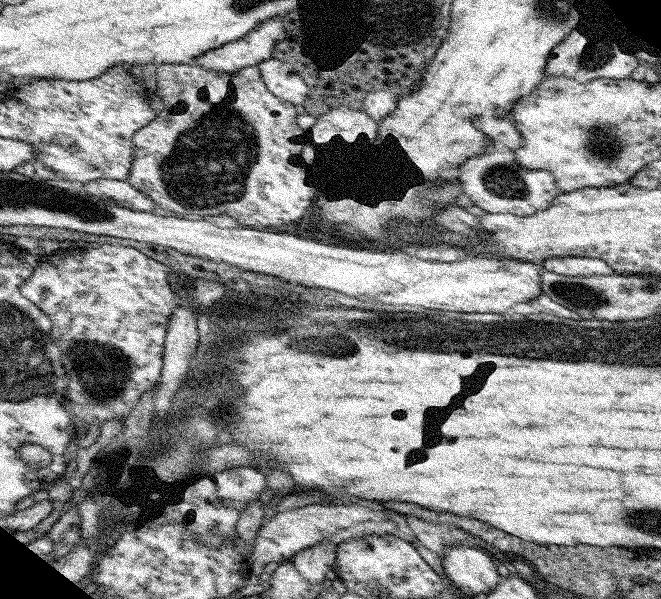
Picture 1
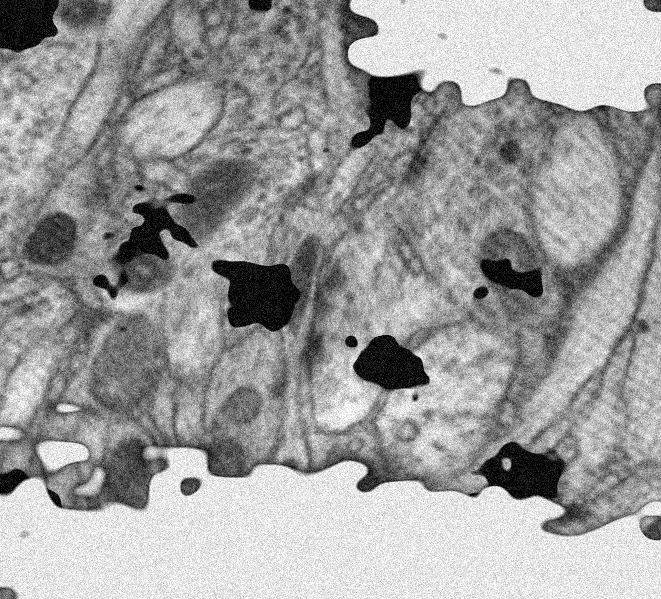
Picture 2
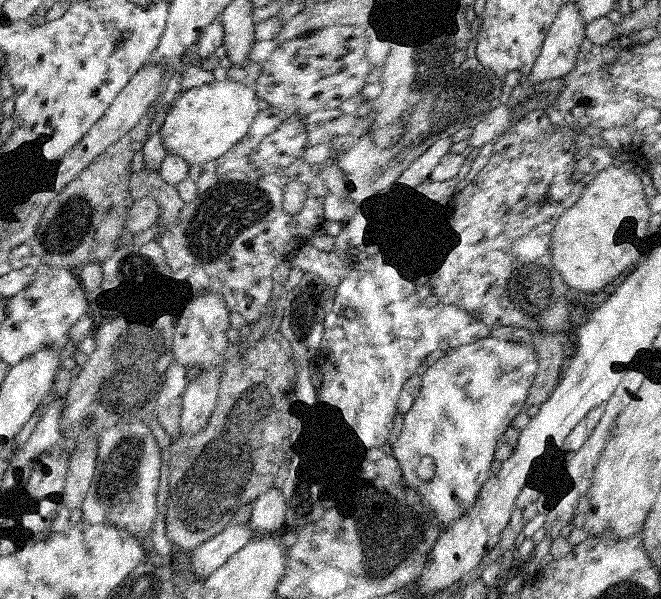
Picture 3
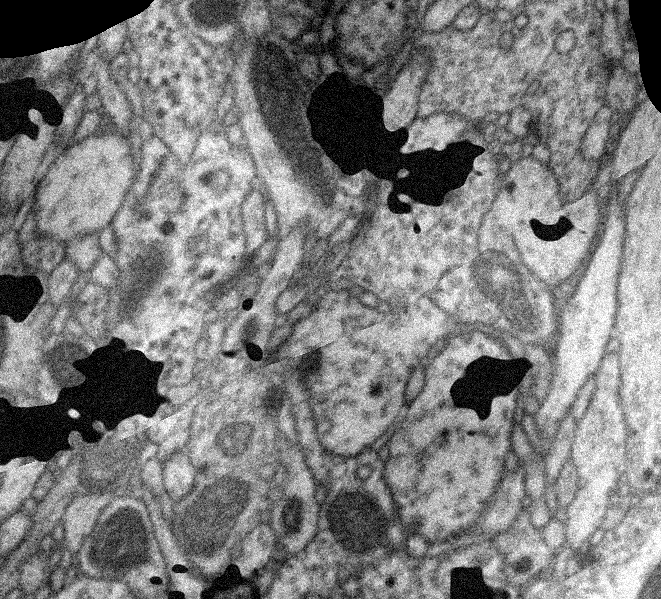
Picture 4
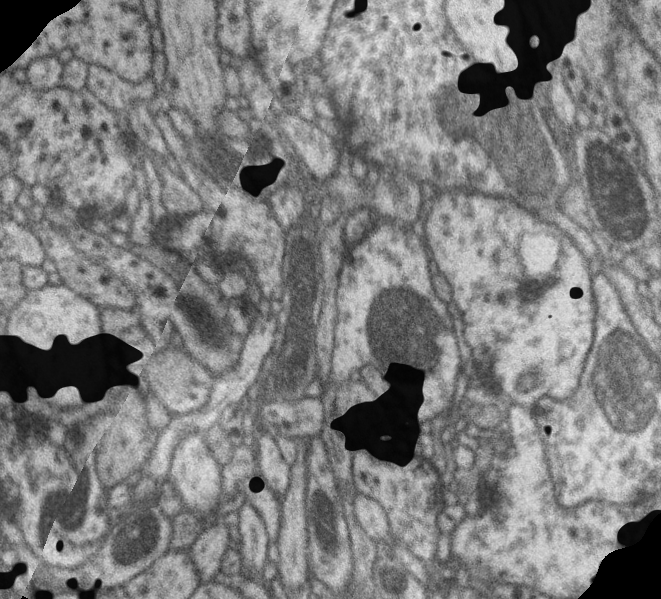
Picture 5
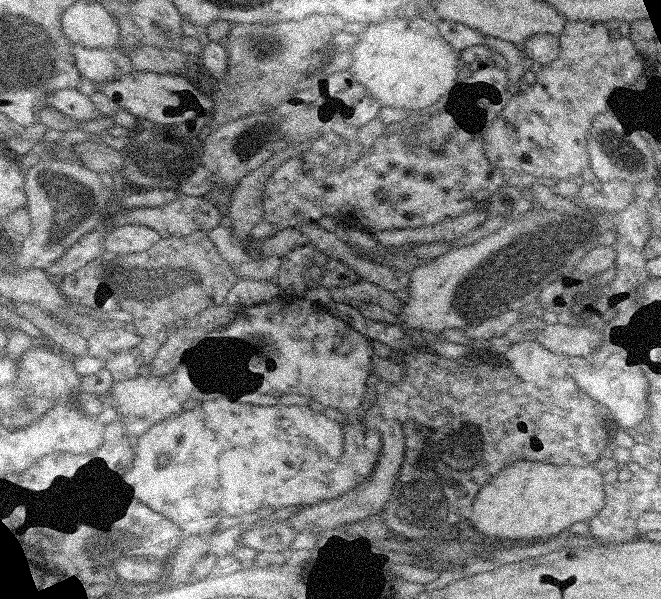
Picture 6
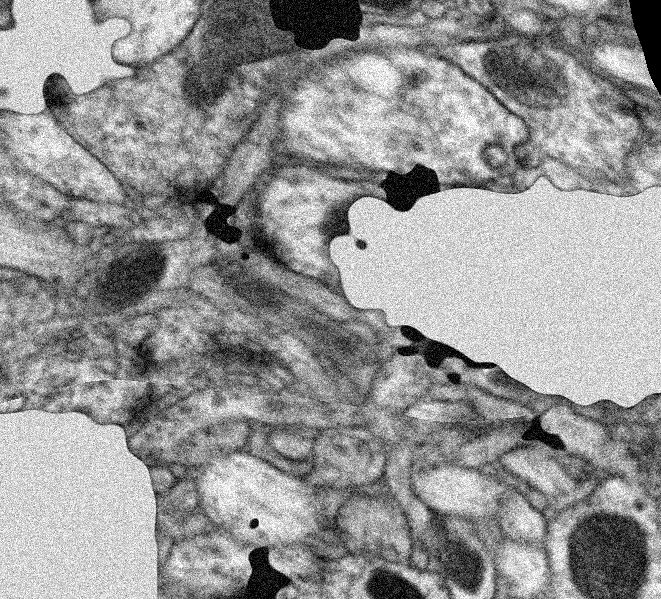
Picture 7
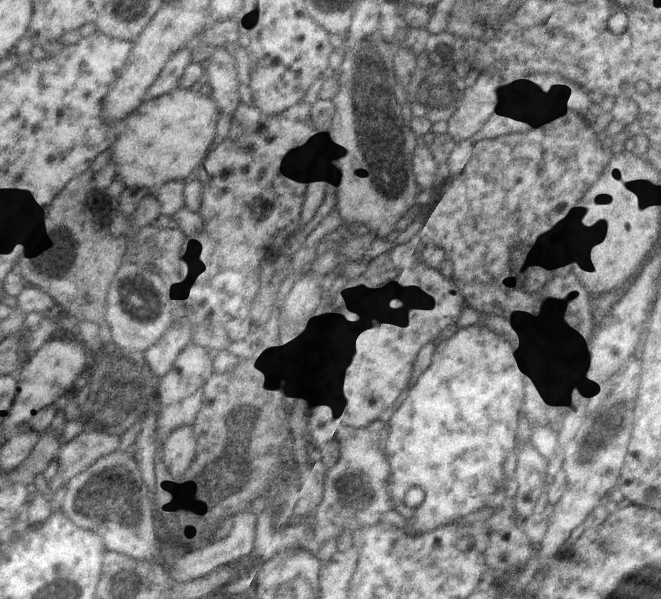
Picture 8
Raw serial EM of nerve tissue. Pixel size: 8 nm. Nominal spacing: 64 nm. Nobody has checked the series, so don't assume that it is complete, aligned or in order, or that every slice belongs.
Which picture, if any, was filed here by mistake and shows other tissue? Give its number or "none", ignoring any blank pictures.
1

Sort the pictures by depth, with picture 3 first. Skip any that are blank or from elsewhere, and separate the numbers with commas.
3, 2, 4, 8, 6, 7, 5

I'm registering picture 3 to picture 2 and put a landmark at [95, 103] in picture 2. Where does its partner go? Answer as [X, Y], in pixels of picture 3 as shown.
[151, 81]

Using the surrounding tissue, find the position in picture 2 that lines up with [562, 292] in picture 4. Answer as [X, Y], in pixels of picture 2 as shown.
[581, 287]

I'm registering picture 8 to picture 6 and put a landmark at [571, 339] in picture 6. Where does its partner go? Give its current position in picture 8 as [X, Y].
[470, 116]

